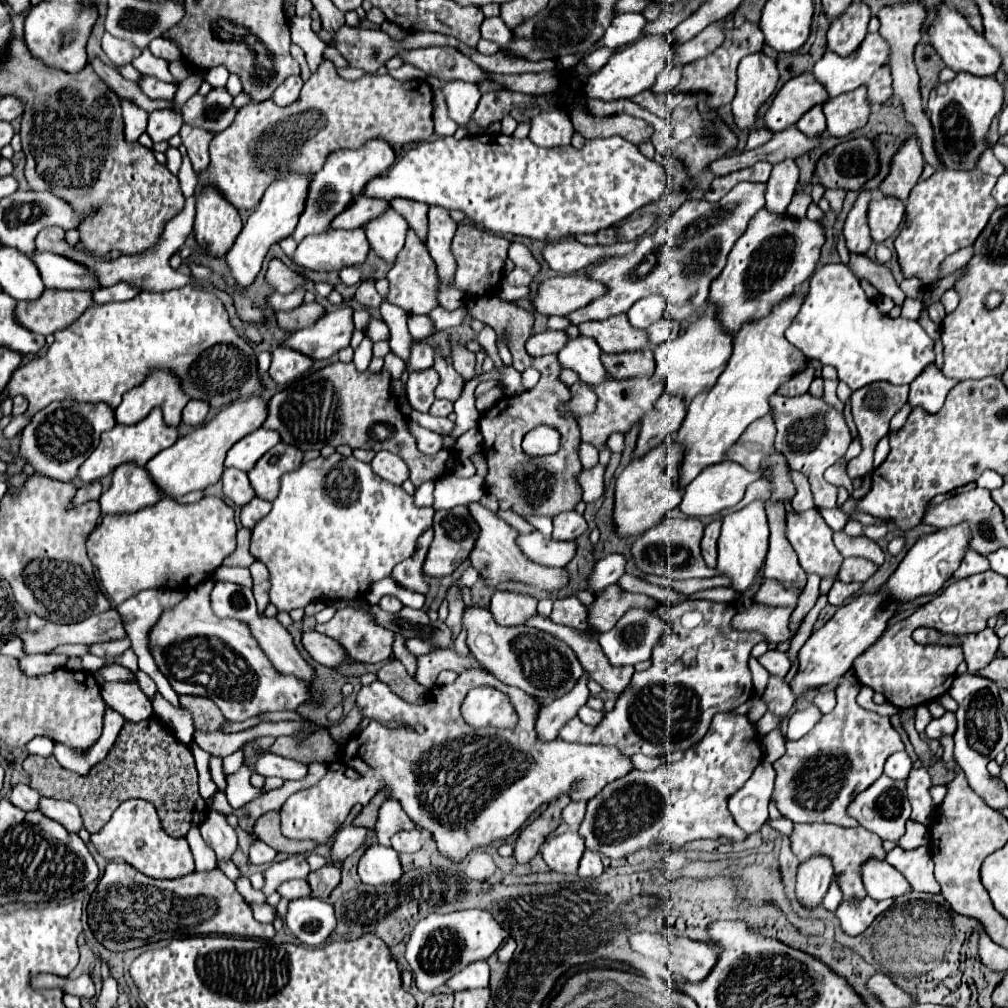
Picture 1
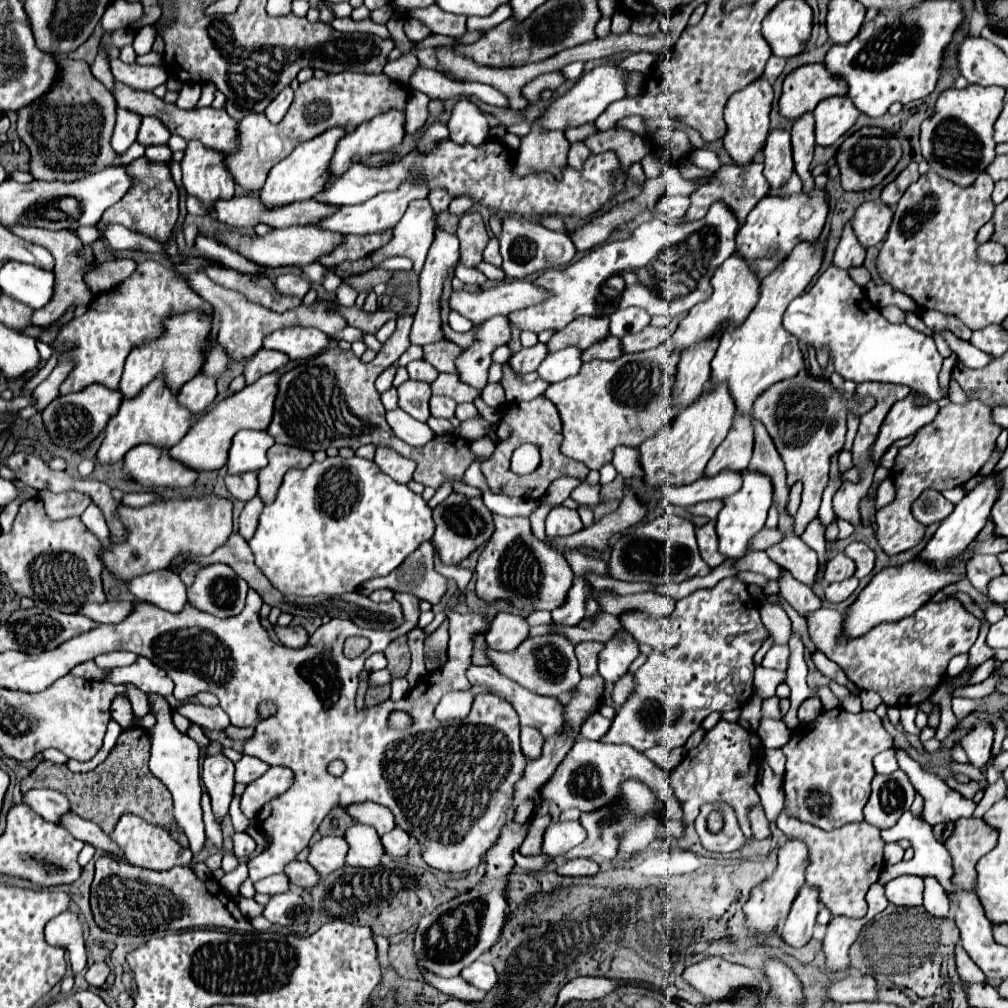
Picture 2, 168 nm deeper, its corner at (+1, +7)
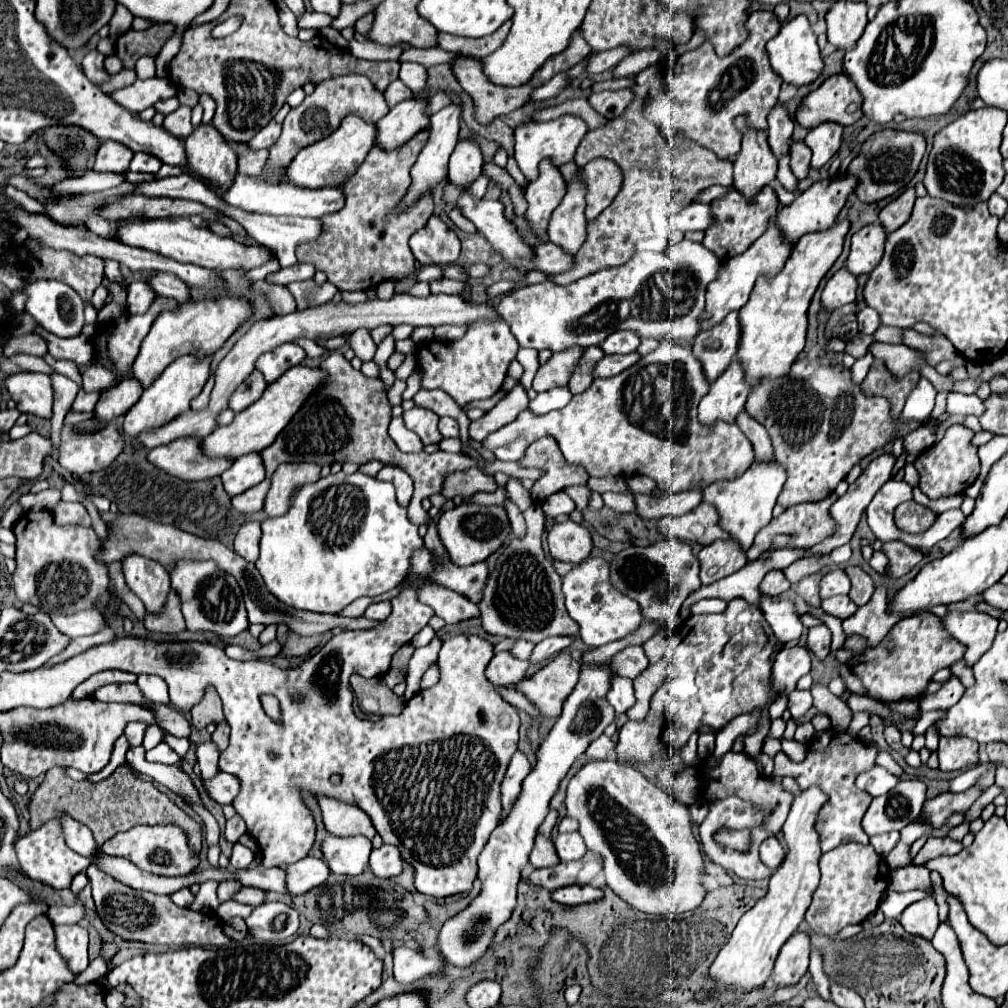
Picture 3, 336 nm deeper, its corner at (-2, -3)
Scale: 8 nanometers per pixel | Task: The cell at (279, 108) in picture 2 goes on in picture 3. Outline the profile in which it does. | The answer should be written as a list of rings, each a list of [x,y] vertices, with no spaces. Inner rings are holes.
[[[270,120],[248,144],[256,150],[258,148],[270,148],[274,144],[274,140],[280,136],[280,132],[282,132],[282,124],[278,124],[276,120]]]

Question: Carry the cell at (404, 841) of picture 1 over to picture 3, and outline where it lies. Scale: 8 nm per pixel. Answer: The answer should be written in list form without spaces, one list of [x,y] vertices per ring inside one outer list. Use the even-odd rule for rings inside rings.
[[[384,844],[378,850],[372,850],[370,854],[370,868],[380,878],[392,878],[402,872],[404,860],[400,856],[400,850],[396,846]]]

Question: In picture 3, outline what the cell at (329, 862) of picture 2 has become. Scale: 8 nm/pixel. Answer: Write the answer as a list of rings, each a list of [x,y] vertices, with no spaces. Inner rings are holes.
[[[306,856],[286,868],[288,872],[288,890],[292,896],[304,894],[320,884],[326,882],[330,876],[330,866],[326,864],[324,858],[314,858]]]

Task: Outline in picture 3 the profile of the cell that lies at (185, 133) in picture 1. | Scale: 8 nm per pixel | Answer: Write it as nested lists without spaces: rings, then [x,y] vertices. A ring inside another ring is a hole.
[[[228,142],[228,144],[238,156],[238,174],[258,176],[262,172],[264,160],[268,158],[268,150],[254,150],[242,142]]]

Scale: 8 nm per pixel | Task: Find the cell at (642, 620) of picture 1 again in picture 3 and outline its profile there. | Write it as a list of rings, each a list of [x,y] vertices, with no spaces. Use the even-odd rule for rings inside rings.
[[[614,674],[612,680],[610,680],[610,692],[606,694],[606,700],[608,704],[620,714],[620,712],[626,712],[632,704],[634,704],[634,688],[632,688],[632,680],[620,676],[620,674]]]

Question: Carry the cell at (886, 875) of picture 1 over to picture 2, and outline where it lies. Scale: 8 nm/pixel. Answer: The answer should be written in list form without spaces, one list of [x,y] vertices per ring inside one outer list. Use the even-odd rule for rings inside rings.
[[[899,876],[885,886],[887,900],[897,908],[923,906],[923,880],[917,876]]]

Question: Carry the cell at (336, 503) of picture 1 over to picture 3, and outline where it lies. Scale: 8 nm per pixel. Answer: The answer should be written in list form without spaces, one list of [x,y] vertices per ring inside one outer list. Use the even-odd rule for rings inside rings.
[[[362,472],[328,474],[314,484],[296,488],[290,508],[280,518],[262,522],[260,558],[255,563],[266,588],[288,606],[314,612],[340,612],[360,596],[378,596],[396,588],[412,566],[412,554],[424,546],[418,526],[410,522],[404,506],[398,504],[394,486]]]

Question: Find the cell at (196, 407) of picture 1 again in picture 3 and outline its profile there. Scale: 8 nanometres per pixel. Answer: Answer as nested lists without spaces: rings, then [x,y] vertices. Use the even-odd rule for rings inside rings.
[[[210,374],[210,378],[206,380],[206,384],[204,384],[204,388],[202,388],[202,392],[192,400],[192,410],[204,410],[206,406],[208,406],[208,398],[210,398],[210,392],[212,392],[212,386],[214,386],[214,376]]]

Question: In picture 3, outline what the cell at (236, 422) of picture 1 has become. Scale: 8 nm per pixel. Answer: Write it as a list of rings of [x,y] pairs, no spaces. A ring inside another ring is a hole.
[[[292,366],[288,372],[284,372],[276,382],[268,384],[266,392],[260,400],[256,400],[252,406],[248,406],[244,412],[238,412],[228,426],[218,426],[210,436],[206,436],[200,442],[200,450],[208,458],[236,458],[244,452],[262,452],[268,448],[276,436],[282,432],[282,428],[292,420],[294,412],[300,408],[300,404],[306,400],[306,396],[316,390],[324,382],[324,374],[318,368],[308,366]]]

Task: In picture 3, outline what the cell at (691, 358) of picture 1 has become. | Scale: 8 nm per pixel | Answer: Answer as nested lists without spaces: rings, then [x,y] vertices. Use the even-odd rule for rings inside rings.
[[[770,224],[768,230],[744,254],[738,254],[738,256],[732,256],[730,260],[726,260],[724,266],[720,268],[720,276],[712,284],[708,284],[706,306],[704,306],[706,318],[700,320],[700,330],[710,330],[712,326],[720,324],[730,312],[740,310],[748,302],[756,280],[760,276],[764,276],[764,278],[776,276],[780,272],[780,268],[784,266],[784,260],[790,256],[790,250],[792,250],[792,244],[786,244],[784,238],[780,236],[780,232],[776,230],[776,226]]]

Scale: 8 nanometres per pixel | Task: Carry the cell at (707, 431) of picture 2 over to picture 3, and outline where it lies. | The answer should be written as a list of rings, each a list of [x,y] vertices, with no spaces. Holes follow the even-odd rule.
[[[730,364],[726,372],[710,384],[708,394],[700,400],[698,422],[702,426],[714,426],[716,422],[734,424],[736,416],[744,412],[746,398],[750,394],[748,384],[740,380],[740,364]]]

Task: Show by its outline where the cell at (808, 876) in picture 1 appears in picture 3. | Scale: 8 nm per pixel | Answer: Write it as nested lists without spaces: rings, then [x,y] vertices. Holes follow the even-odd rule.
[[[798,930],[788,938],[788,942],[782,946],[776,958],[774,982],[780,986],[796,984],[808,970],[808,962],[810,962],[810,936],[804,930]]]

